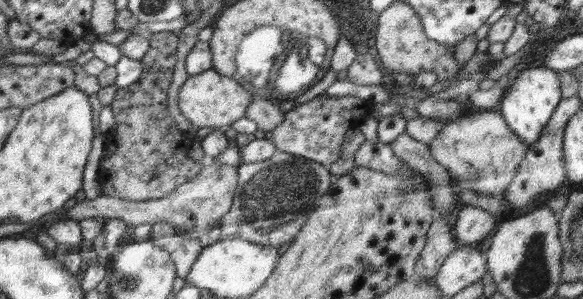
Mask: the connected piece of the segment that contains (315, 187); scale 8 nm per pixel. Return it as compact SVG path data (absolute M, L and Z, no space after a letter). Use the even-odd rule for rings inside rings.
M276 150L270 159L258 163L240 164L238 174L238 189L229 213L222 217L214 230L197 236L199 243L204 247L227 238L241 238L260 246L280 248L284 252L304 226L306 215L316 209L316 202L329 190L331 184L330 172L321 163L280 150Z

